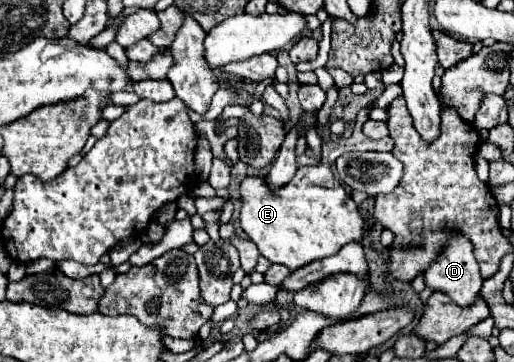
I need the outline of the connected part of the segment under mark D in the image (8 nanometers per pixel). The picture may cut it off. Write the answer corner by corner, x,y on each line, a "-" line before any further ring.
450,230
450,236
446,238
446,244
442,246
440,256
436,256
436,260
424,272
424,282
426,282
428,288
448,294
452,298
452,302
458,304
458,306
462,306
462,308
474,304
474,300
480,294
482,282
484,282
482,276
480,276
478,262
476,262
474,254
472,254
472,248
474,246
472,246
472,242
466,236
462,236
456,230

